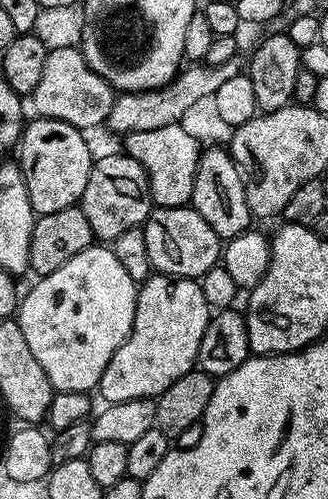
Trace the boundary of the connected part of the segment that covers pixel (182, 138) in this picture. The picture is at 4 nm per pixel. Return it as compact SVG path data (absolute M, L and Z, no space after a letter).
M176 124L153 128L153 132L133 132L122 139L122 149L133 160L137 160L137 164L141 164L147 173L155 206L186 206L193 196L201 145L185 127L186 125Z

